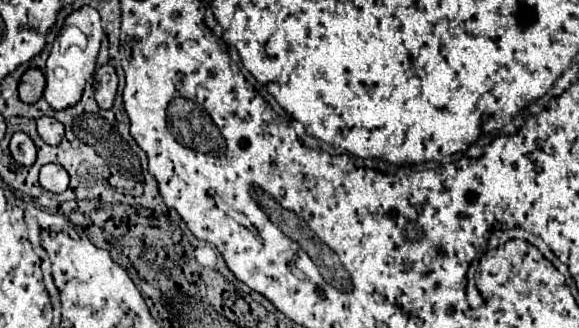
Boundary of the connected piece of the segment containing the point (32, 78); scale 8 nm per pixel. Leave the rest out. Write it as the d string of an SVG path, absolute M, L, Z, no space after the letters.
M28 68L20 80L20 86L18 86L20 100L26 104L36 104L42 98L44 88L46 88L46 78L44 78L42 70Z

